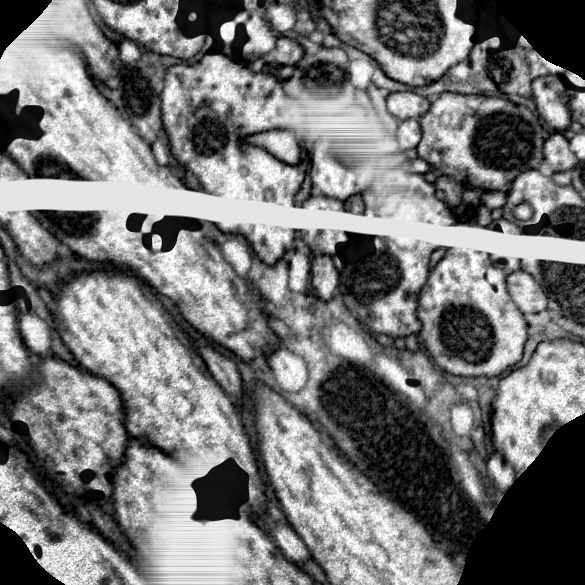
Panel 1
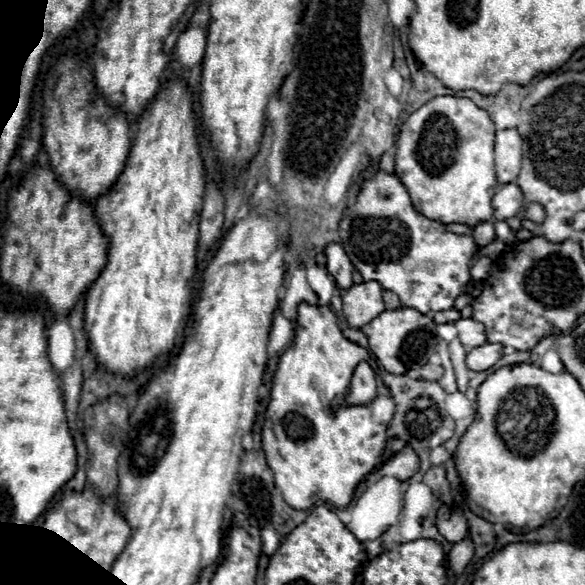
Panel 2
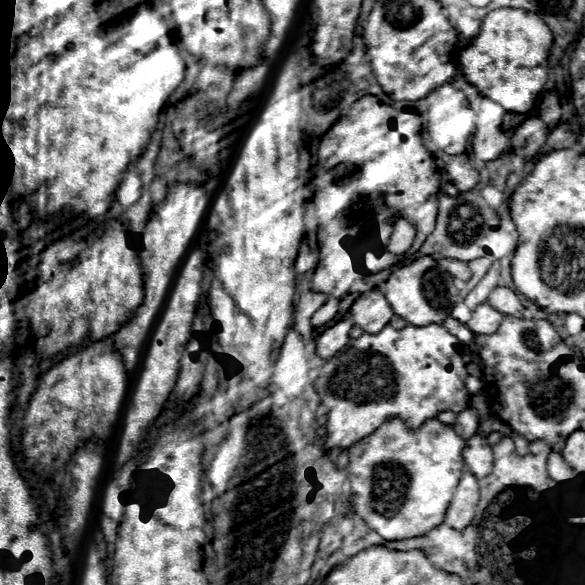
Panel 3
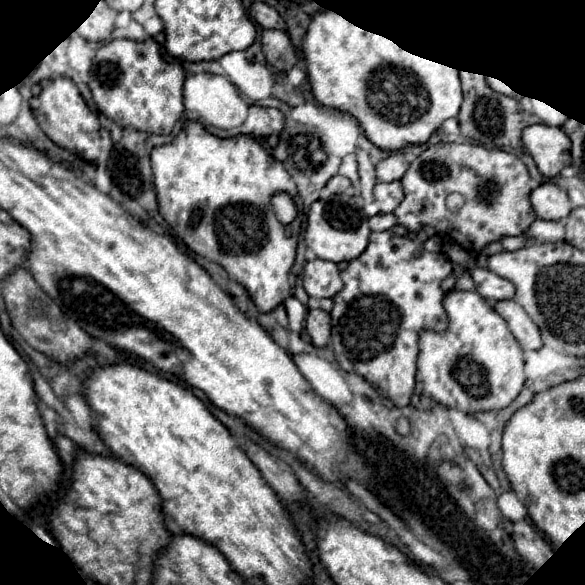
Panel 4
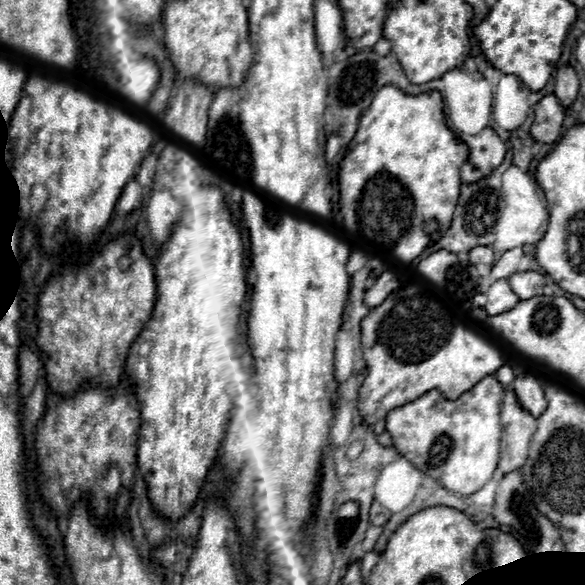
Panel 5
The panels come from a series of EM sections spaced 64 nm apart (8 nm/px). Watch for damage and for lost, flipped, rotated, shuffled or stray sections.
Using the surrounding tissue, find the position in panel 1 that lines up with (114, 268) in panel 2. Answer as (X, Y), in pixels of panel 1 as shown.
(126, 388)

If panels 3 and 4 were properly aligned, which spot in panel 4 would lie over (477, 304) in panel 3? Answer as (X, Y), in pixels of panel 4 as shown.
(375, 190)

